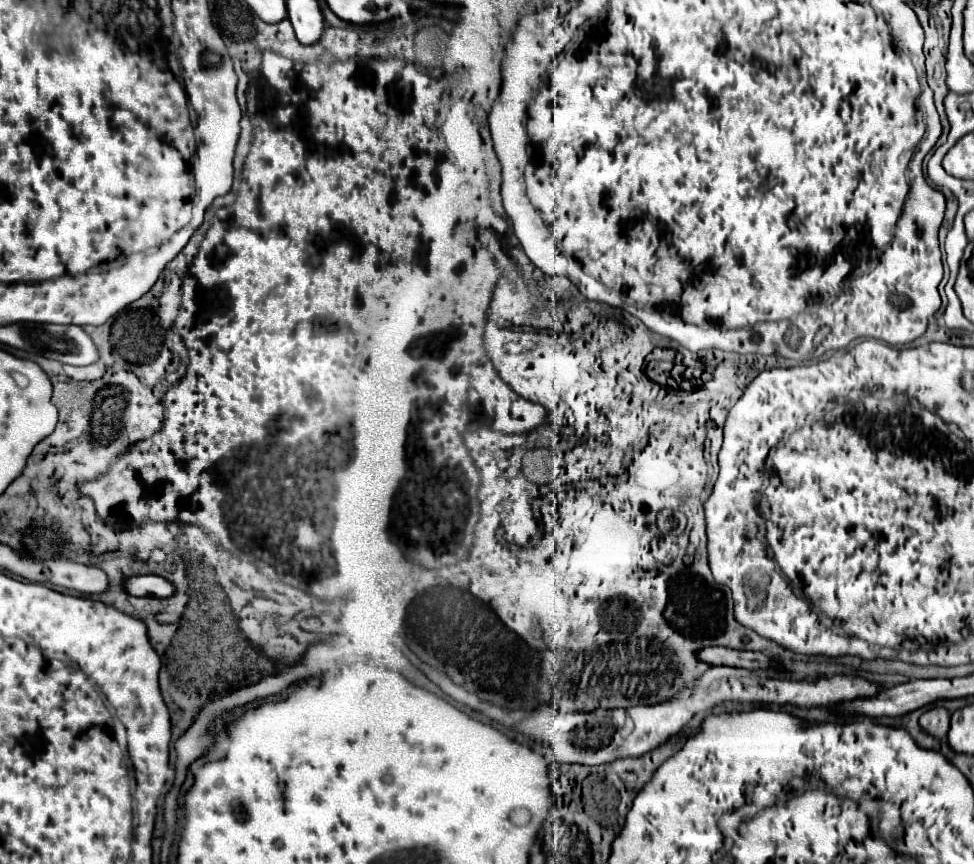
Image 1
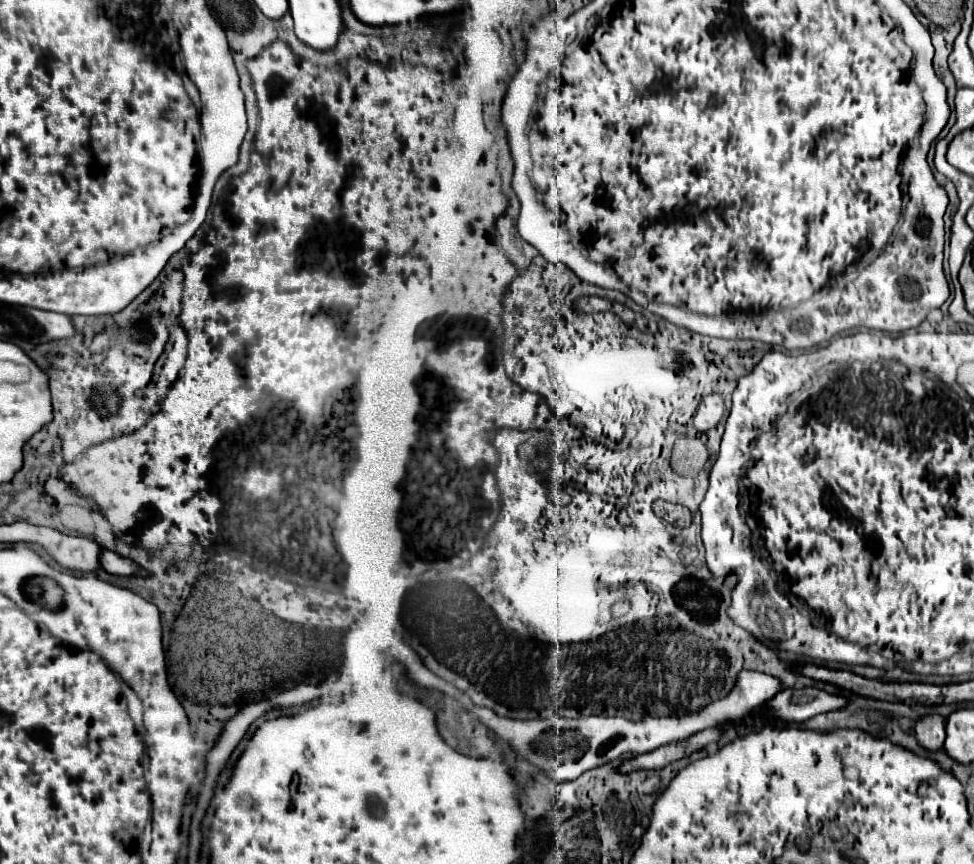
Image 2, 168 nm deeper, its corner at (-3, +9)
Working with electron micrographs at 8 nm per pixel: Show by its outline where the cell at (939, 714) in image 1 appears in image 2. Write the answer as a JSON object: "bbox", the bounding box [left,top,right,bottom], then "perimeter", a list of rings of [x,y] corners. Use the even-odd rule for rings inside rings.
{"bbox":[915,715,945,749],"perimeter":[[[925,715],[915,723],[915,737],[925,749],[941,749],[945,741],[945,717]]]}

